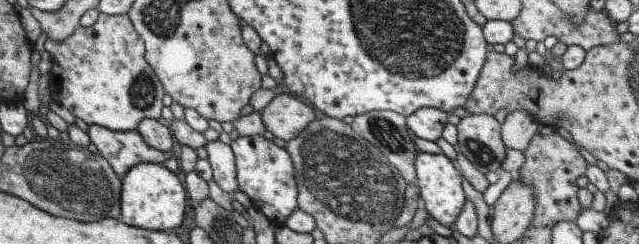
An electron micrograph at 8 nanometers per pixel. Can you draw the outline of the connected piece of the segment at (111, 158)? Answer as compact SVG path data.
M91 124L86 131L90 142L98 149L100 156L119 177L125 176L136 163L163 163L171 156L171 150L159 151L146 144L135 131L113 131Z

